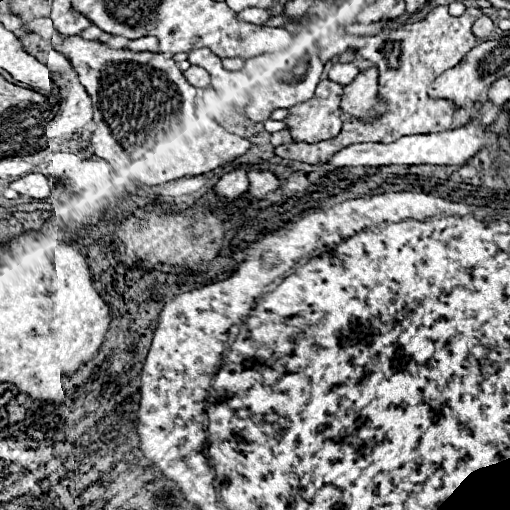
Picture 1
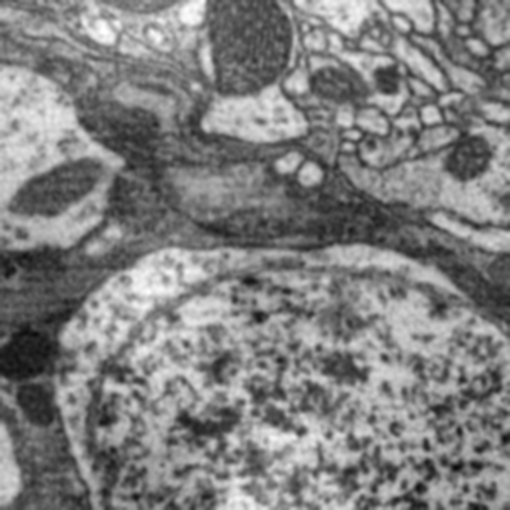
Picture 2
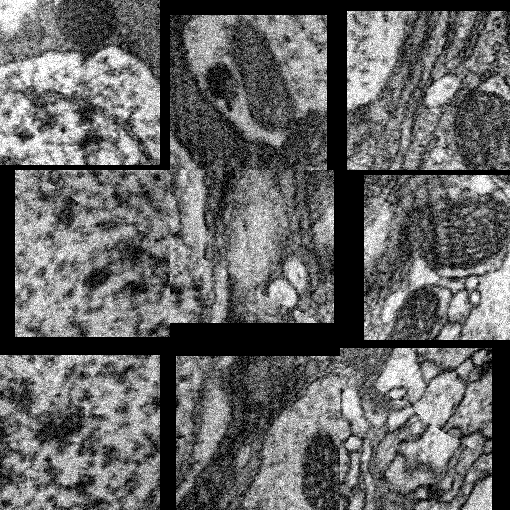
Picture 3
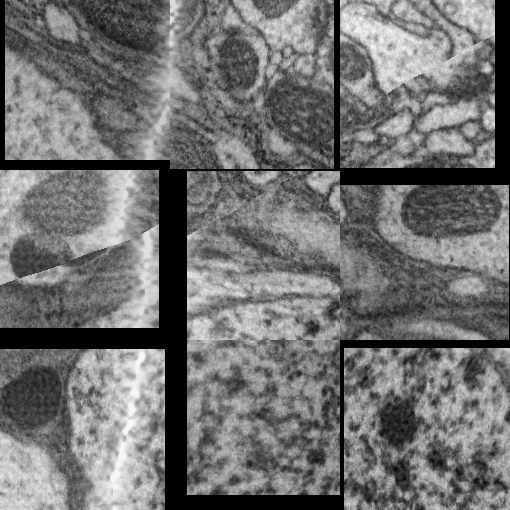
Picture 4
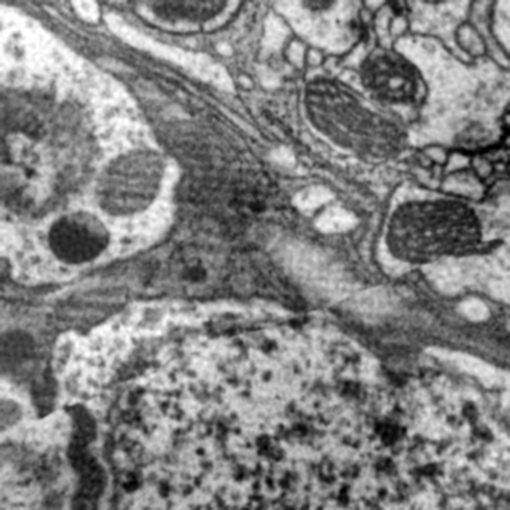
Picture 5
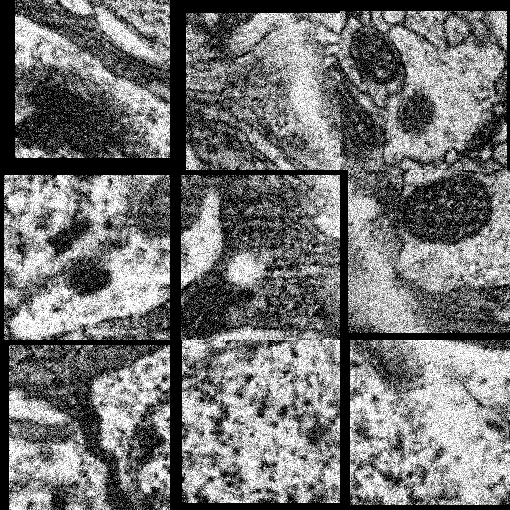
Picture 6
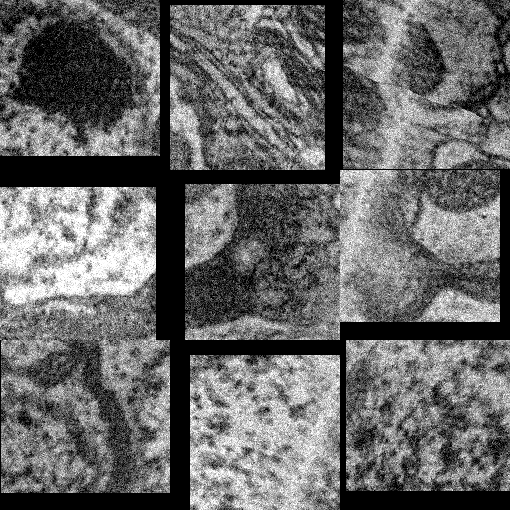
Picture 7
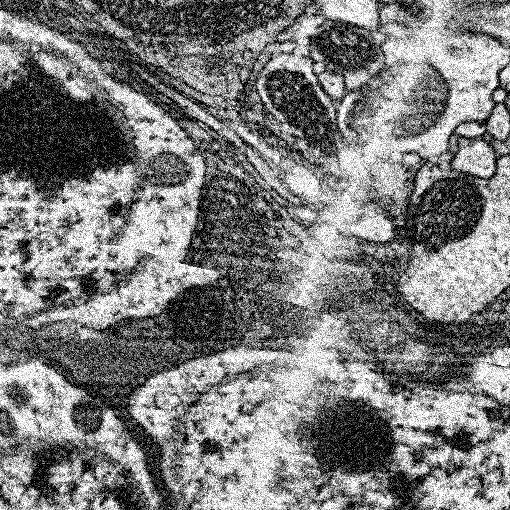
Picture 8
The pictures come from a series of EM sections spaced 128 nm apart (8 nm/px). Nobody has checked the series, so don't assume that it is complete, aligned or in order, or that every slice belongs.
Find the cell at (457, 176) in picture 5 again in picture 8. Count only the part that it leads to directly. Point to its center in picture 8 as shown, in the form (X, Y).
(474, 157)

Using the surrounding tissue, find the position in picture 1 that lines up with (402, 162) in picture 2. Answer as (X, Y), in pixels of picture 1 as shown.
(344, 122)

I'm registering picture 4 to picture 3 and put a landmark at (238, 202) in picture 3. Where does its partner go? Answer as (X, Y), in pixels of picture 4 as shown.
(257, 231)

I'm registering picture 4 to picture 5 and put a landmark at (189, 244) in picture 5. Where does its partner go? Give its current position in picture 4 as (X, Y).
(220, 233)

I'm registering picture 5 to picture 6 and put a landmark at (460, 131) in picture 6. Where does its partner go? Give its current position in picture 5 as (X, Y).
(472, 140)

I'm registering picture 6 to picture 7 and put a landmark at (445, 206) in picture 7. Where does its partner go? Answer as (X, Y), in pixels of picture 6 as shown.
(438, 241)

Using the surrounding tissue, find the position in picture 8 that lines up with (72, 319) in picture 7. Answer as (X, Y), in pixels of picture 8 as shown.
(91, 341)

